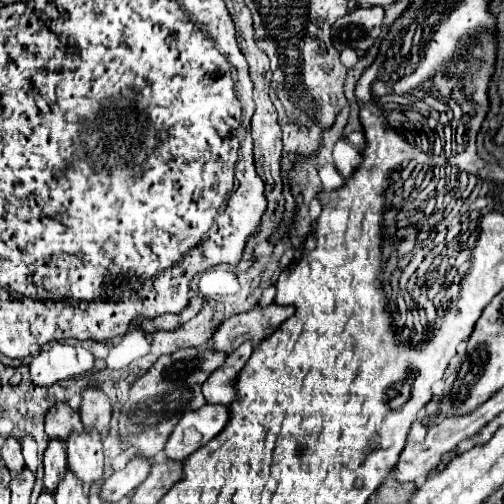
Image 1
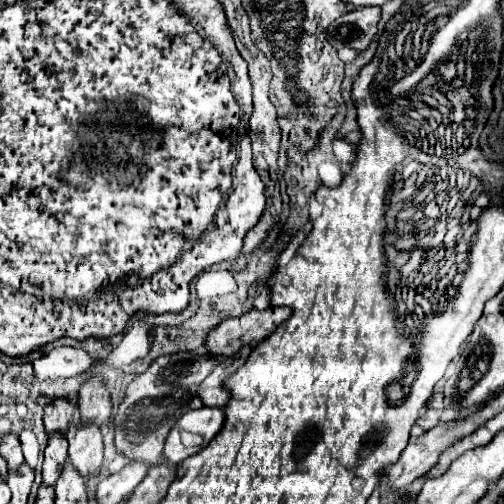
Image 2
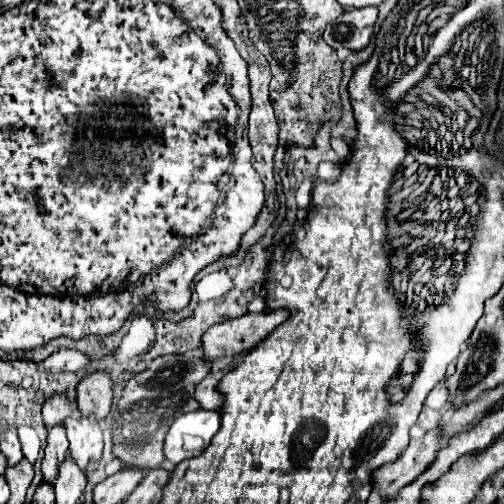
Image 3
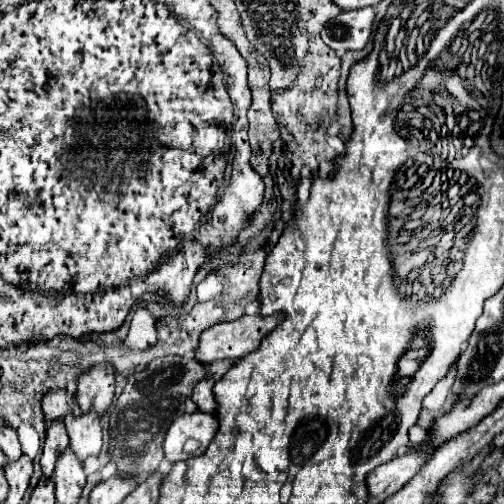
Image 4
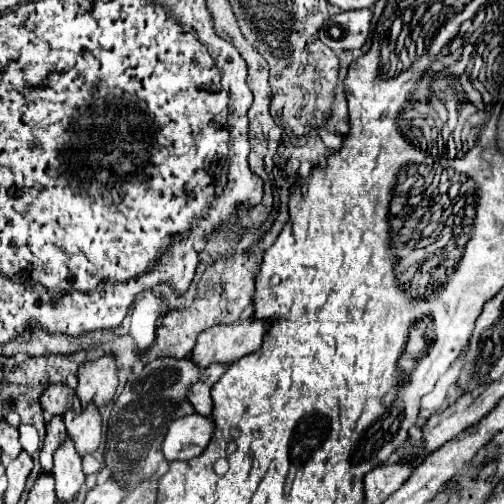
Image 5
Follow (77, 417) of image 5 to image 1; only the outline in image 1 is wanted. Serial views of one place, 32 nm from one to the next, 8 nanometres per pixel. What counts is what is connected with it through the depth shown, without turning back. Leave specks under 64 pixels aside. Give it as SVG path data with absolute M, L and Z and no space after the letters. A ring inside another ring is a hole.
M82 430L72 432L68 438L68 468L76 478L90 488L94 482L100 482L104 476L104 456L102 456L102 438L98 432Z

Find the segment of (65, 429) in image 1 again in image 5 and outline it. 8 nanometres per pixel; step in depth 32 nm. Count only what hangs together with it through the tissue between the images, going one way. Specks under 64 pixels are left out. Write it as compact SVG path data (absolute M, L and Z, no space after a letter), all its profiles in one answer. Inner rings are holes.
M52 384L44 390L44 394L40 398L40 404L42 404L42 410L46 412L48 418L64 416L64 412L74 406L74 396L70 394L68 386Z

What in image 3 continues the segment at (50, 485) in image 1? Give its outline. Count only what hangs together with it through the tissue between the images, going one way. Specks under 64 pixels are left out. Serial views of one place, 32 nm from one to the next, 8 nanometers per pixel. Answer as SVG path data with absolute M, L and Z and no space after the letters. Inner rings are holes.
M62 426L50 428L48 430L48 444L44 448L44 458L42 458L42 476L52 484L56 478L56 468L60 468L60 460L68 456L68 438Z

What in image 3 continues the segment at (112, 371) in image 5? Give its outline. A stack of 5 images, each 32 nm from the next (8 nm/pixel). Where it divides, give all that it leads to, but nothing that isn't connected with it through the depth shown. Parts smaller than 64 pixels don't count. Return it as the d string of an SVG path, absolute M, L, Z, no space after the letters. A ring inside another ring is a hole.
M92 374L78 384L78 408L82 416L104 420L112 406L112 384L106 374Z

